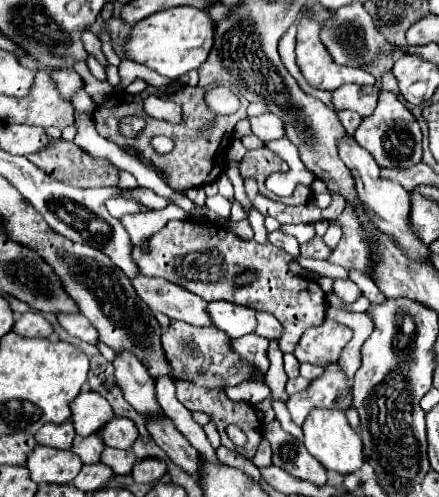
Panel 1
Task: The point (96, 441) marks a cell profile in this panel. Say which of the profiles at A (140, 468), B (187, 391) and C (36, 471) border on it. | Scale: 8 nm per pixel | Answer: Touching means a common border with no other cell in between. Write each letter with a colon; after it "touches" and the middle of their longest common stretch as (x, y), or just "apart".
A: apart
B: apart
C: touches (77, 456)

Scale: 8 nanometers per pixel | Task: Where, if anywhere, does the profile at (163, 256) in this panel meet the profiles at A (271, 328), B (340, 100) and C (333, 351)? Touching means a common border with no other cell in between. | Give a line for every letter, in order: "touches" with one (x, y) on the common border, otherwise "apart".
A: touches (276, 319)
B: apart
C: touches (306, 330)

